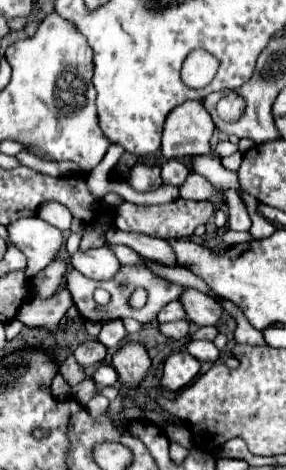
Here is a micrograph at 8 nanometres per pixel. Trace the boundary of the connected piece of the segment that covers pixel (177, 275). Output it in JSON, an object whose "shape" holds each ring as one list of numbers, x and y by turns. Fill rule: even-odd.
{"shape":[[150,263,150,267,152,267,154,273,158,273,160,277,164,277,164,279,168,279,172,283,180,283,184,287,192,287,192,289,198,289,198,291,202,291,202,293,208,295,208,287,204,287,204,283,198,281,196,275,190,273,190,271,186,271,186,269,172,269,172,267,156,265,156,263]]}

